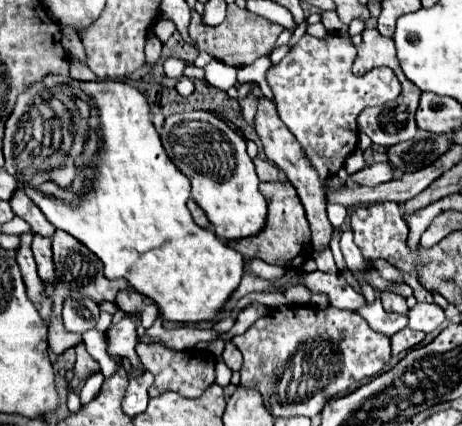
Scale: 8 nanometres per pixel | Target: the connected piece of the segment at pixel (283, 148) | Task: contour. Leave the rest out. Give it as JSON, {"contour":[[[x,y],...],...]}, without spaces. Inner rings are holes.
{"contour":[[[263,94],[261,96],[255,96],[257,98],[257,114],[255,114],[255,132],[259,134],[261,142],[263,142],[263,150],[267,154],[267,158],[277,164],[283,174],[287,176],[287,180],[295,186],[303,206],[305,206],[305,212],[307,212],[307,220],[311,224],[311,242],[313,242],[313,248],[315,250],[321,250],[329,244],[331,240],[331,222],[327,218],[327,200],[325,200],[325,184],[321,182],[321,178],[317,178],[317,172],[313,170],[313,166],[309,166],[309,160],[301,154],[301,146],[297,146],[293,134],[289,134],[289,128],[281,122],[279,114],[277,114],[277,104],[269,98],[265,98]]]}

